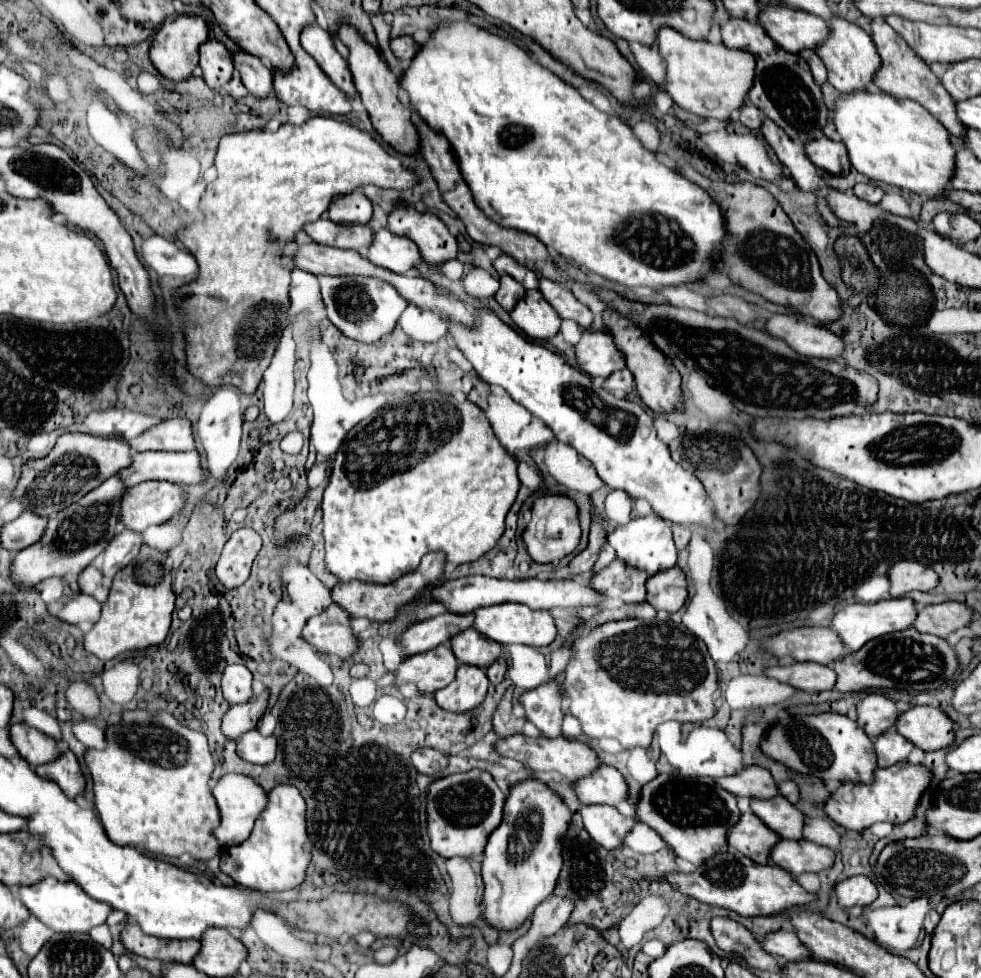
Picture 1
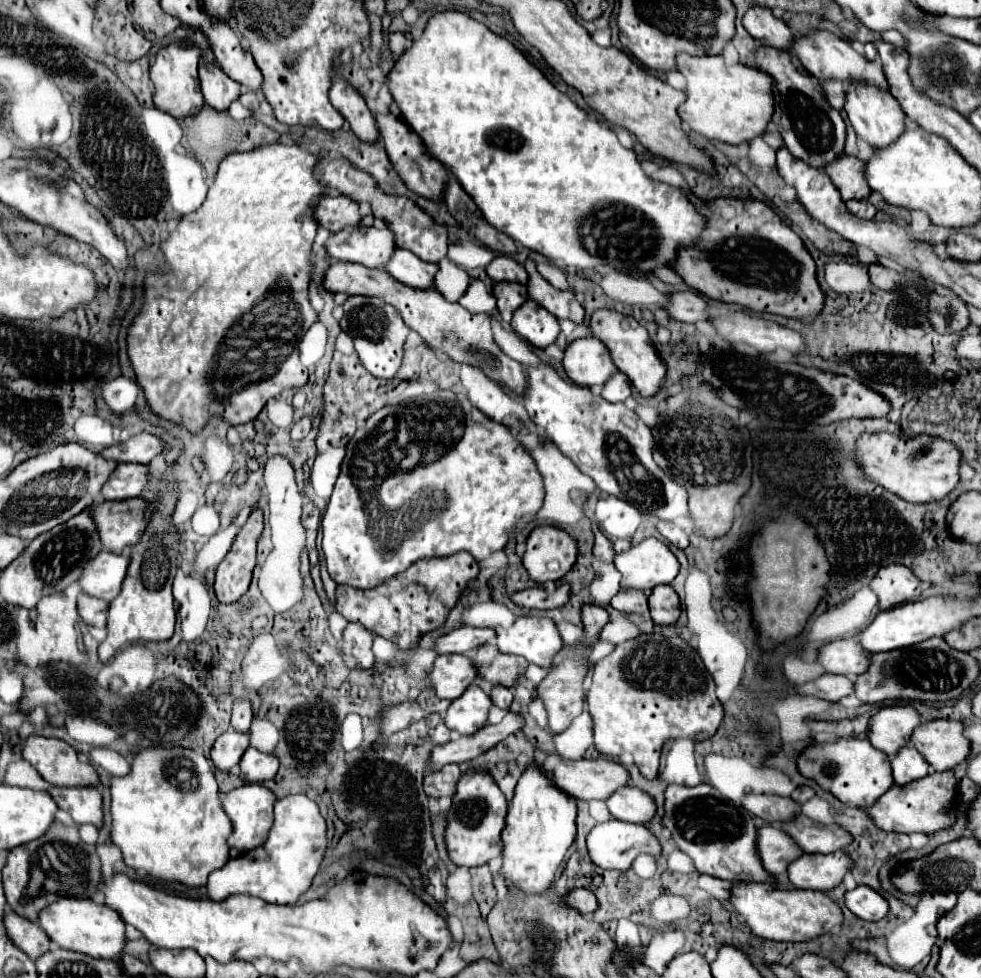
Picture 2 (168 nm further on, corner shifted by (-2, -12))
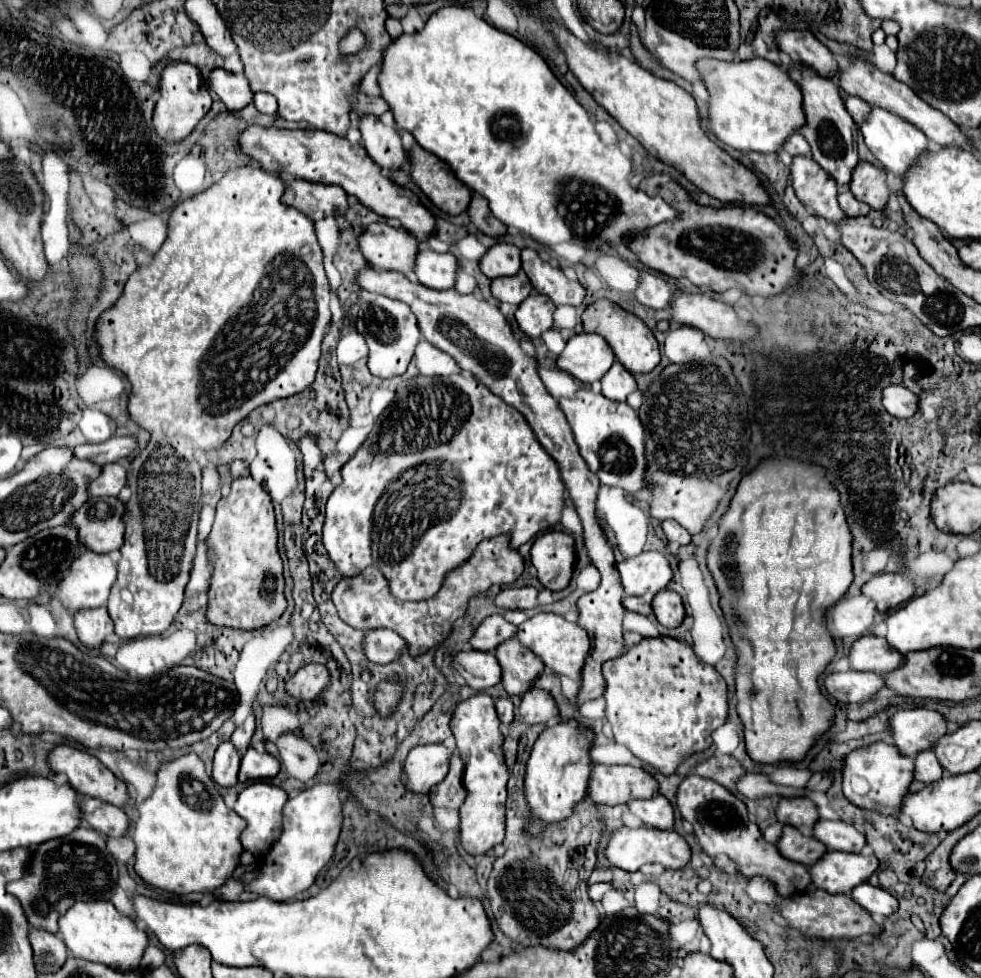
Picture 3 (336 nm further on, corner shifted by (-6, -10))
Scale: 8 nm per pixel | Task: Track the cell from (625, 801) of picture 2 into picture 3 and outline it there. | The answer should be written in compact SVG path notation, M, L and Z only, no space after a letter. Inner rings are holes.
M656 795L654 799L646 799L646 801L642 801L642 799L630 801L628 807L648 827L656 827L656 829L672 829L674 827L674 819L676 819L674 809L664 795Z

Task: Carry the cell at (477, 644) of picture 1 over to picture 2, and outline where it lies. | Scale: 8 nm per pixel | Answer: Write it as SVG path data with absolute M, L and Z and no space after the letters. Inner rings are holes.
M480 645L472 653L472 663L478 671L478 677L500 685L510 687L526 669L526 659L518 655L504 655L496 645Z

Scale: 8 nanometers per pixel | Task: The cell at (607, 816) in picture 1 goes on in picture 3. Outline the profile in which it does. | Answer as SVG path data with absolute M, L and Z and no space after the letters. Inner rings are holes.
M620 827L618 831L614 831L606 847L606 857L614 867L620 867L626 871L638 871L644 863L660 863L666 869L682 869L690 861L692 851L686 839L676 831L662 831L654 827L642 827L642 829Z

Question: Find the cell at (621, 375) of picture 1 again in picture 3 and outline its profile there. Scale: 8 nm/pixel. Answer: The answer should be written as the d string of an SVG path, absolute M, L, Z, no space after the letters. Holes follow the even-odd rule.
M614 361L610 371L600 381L602 381L602 395L610 397L612 401L626 401L626 397L632 391L636 391L634 375L618 361Z

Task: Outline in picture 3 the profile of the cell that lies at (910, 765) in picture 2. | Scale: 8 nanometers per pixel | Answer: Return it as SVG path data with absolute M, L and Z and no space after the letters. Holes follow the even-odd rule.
M926 749L926 751L922 751L916 757L914 779L922 781L922 783L934 783L934 781L942 779L942 775L944 775L944 769L942 769L942 765L936 759L936 755L934 755L932 749Z

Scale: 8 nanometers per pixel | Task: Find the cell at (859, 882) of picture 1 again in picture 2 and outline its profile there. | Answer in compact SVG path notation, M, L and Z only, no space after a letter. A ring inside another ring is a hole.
M866 885L846 893L846 907L864 921L880 921L888 913L886 899Z

